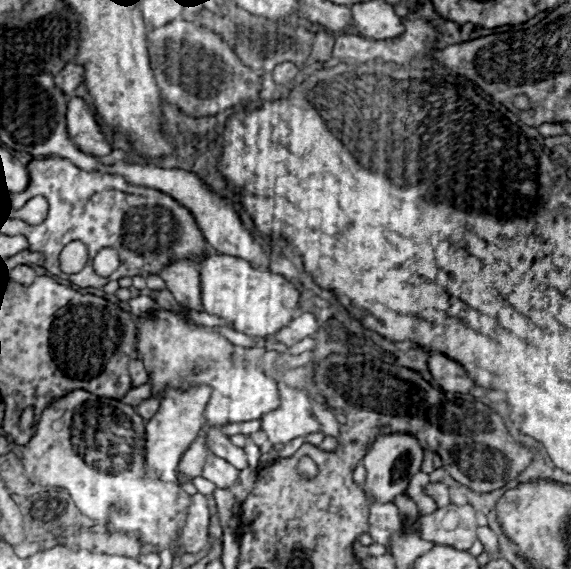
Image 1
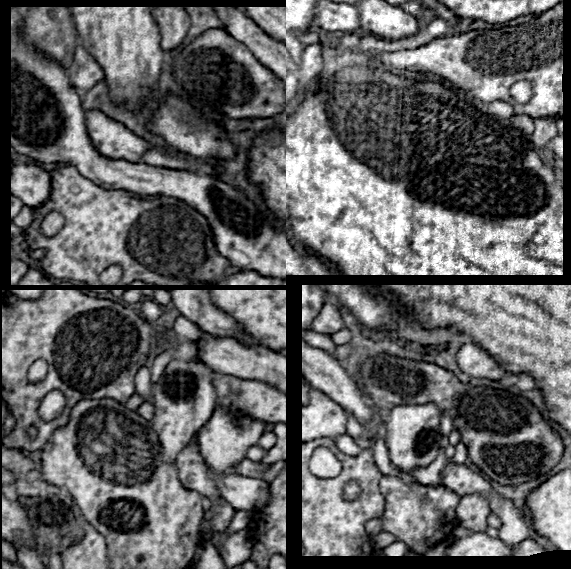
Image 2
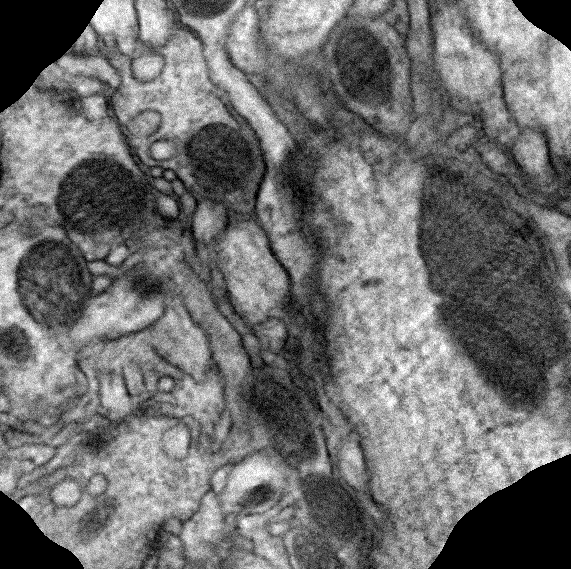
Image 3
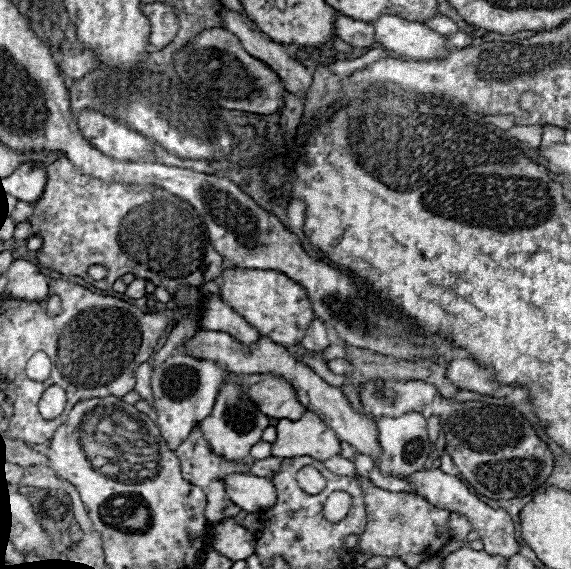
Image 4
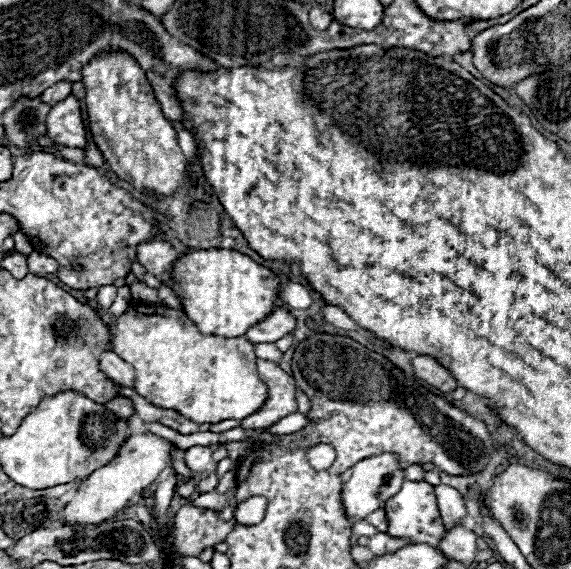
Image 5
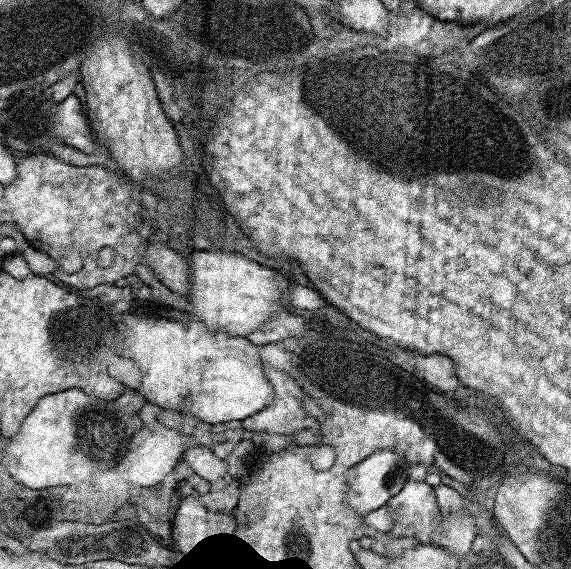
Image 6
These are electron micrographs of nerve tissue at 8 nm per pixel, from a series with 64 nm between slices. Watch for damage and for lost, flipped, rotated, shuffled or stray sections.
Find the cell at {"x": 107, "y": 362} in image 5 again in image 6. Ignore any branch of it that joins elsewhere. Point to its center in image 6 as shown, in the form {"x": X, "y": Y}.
{"x": 127, "y": 371}

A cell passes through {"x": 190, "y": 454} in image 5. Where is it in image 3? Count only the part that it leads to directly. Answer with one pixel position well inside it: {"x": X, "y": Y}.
{"x": 114, "y": 398}

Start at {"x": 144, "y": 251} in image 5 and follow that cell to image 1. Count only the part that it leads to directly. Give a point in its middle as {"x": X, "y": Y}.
{"x": 183, "y": 279}

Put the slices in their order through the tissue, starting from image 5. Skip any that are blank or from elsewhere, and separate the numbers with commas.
5, 6, 1, 3, 2, 4

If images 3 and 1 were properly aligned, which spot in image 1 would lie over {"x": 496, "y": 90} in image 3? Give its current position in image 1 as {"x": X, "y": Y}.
{"x": 314, "y": 0}

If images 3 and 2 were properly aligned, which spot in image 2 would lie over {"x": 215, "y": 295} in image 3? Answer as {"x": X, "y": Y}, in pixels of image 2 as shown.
{"x": 241, "y": 344}

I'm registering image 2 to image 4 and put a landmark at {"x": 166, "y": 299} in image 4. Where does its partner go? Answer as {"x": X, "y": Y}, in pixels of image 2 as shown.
{"x": 167, "y": 304}

